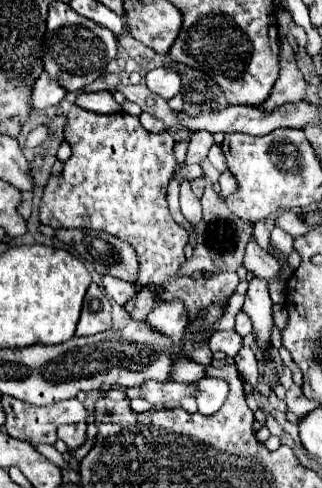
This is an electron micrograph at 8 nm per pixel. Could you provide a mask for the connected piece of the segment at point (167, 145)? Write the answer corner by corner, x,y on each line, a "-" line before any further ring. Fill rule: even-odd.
76,104
70,108
66,116
64,126
64,138
72,146
72,156
64,164
62,176
52,176
50,182
44,188
42,204
40,204
40,222
52,228
90,228
90,230
104,230
110,232
128,244
134,246
134,250
140,256
142,262
142,276
140,284
150,282
162,282
164,288
158,292
158,300
174,300
180,298
186,304
190,320
198,318
198,310
208,308
210,304
224,304
238,286
236,272
220,272
210,278
194,280
194,278
178,278
178,268
186,260
184,246
188,244
188,232
174,222
168,204
166,204
166,186
178,166
172,146
174,140
168,132
152,134
142,128
140,120
136,116
130,116
126,112
116,114
96,114
84,108
78,108

